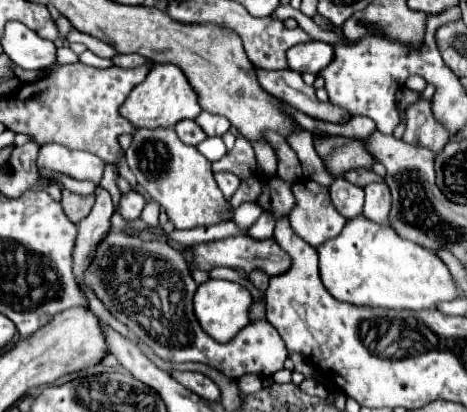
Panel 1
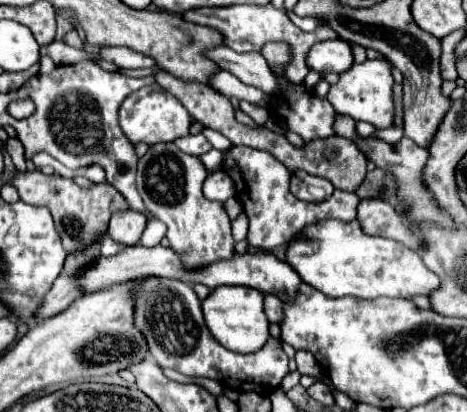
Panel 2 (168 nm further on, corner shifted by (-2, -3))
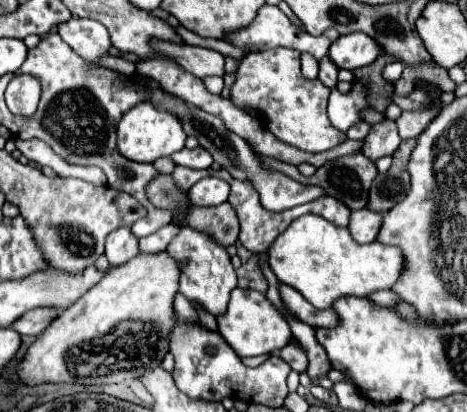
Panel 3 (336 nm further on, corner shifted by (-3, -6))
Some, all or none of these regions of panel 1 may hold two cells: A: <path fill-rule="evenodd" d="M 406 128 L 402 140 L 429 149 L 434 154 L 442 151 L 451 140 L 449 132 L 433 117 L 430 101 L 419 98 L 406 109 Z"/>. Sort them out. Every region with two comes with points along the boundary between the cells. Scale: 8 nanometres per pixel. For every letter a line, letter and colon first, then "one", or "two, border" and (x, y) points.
A: one

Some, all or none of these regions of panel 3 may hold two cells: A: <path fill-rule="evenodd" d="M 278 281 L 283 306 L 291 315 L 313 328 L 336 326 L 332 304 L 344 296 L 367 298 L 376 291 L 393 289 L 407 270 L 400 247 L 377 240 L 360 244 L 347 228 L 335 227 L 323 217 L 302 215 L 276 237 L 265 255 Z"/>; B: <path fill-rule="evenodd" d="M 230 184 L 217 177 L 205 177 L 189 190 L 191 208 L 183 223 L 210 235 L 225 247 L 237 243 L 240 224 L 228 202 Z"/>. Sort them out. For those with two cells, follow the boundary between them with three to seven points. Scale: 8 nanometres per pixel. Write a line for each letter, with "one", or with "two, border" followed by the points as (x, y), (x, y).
A: two, border (280, 282), (285, 282), (295, 288), (317, 308), (330, 308)
B: two, border (227, 202), (224, 201), (209, 206), (191, 206)

